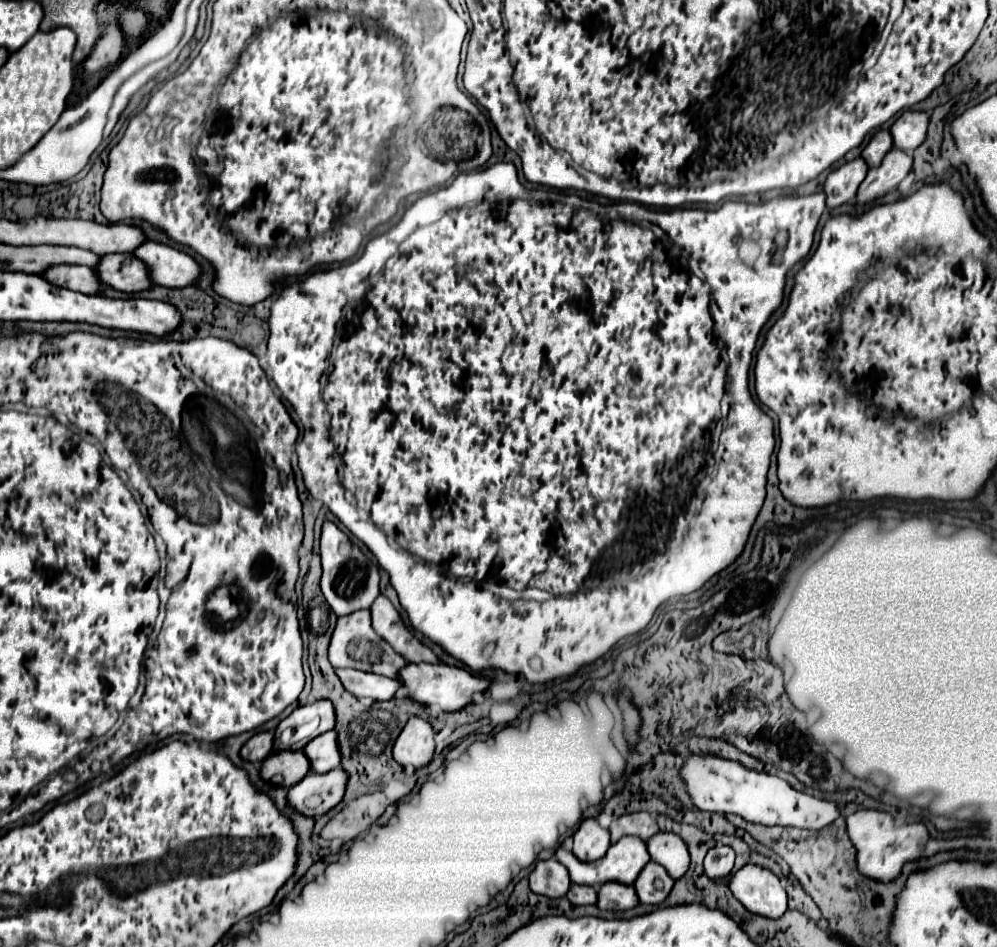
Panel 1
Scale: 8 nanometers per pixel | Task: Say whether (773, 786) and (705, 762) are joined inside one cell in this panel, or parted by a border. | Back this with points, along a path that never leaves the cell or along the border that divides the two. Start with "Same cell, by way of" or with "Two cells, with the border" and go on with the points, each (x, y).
Same cell, by way of (712, 782), (704, 770)

